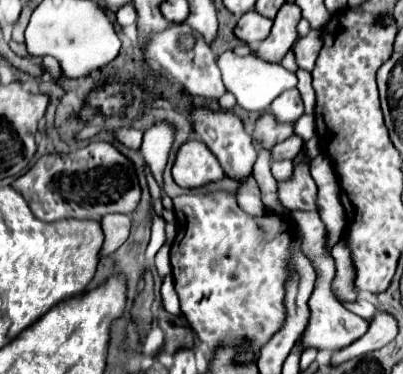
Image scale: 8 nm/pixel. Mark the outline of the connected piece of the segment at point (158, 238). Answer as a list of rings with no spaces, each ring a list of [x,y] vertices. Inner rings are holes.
[[[155,213],[155,223],[153,223],[153,233],[151,233],[151,243],[148,244],[148,247],[145,252],[145,257],[147,260],[152,261],[155,257],[157,251],[161,249],[165,241],[165,231],[163,231],[163,219]]]

